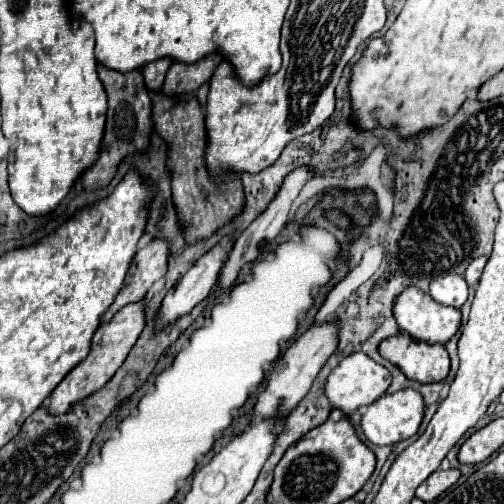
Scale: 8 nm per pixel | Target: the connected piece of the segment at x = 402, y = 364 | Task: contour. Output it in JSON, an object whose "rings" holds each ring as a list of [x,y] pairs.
{"rings":[[[407,334],[385,338],[379,344],[379,354],[395,364],[409,380],[427,384],[441,382],[449,372],[449,354],[439,344],[423,344]]]}

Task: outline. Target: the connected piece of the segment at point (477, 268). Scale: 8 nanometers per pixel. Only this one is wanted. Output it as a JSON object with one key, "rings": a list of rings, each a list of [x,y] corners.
{"rings":[[[479,256],[479,258],[475,258],[475,260],[469,264],[469,268],[467,268],[467,272],[465,272],[465,280],[467,280],[469,286],[475,286],[475,284],[479,282],[485,264],[487,264],[487,256]]]}

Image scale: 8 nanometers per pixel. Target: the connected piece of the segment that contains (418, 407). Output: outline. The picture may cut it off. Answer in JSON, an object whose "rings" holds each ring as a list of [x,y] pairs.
{"rings":[[[413,388],[399,390],[399,392],[393,392],[393,394],[383,394],[361,416],[363,434],[375,446],[385,446],[385,444],[395,444],[395,442],[407,440],[417,432],[417,428],[421,424],[421,418],[423,418],[423,410],[425,410],[423,398]]]}

